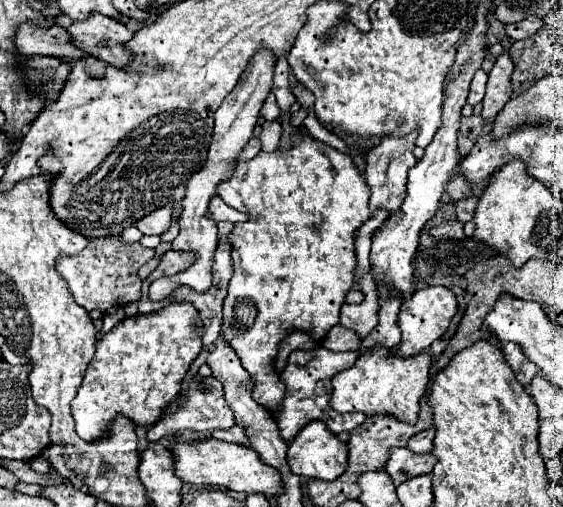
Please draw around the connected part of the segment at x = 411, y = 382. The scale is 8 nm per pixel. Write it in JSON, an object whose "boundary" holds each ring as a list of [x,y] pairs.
{"boundary":[[[375,346],[371,352],[361,354],[355,366],[335,374],[335,378],[331,380],[333,392],[329,406],[335,412],[343,412],[343,414],[345,412],[361,412],[365,416],[385,414],[401,422],[413,424],[419,418],[421,398],[429,384],[429,366],[431,366],[431,356],[425,352],[417,356],[401,358],[389,354],[387,348]]]}

